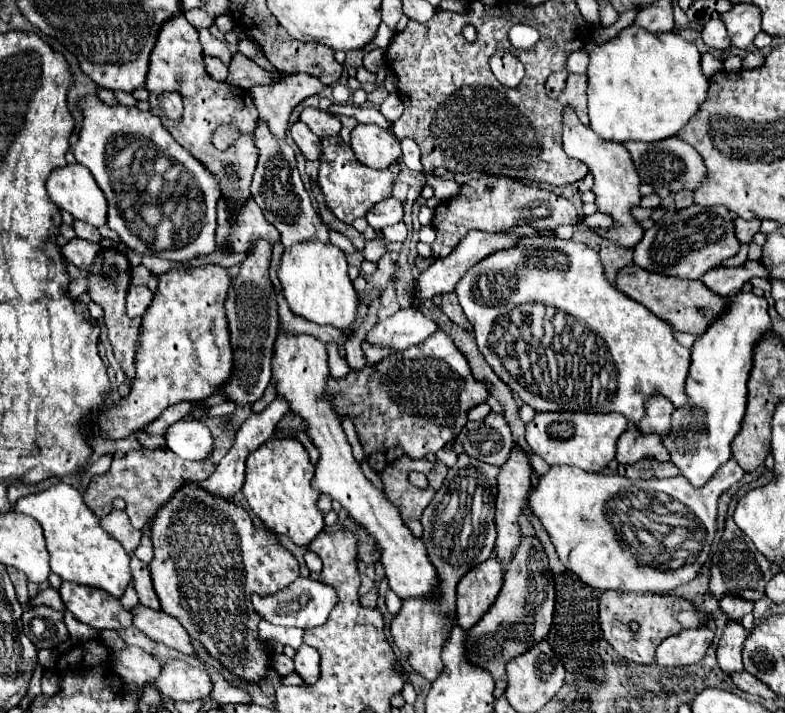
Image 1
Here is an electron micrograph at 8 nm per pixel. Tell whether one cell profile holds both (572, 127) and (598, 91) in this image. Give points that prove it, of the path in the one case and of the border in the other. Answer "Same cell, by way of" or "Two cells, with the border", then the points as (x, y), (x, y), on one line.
Two cells, with the border (588, 124), (590, 128), (597, 135), (599, 135), (600, 138), (604, 139), (604, 142), (624, 144)

